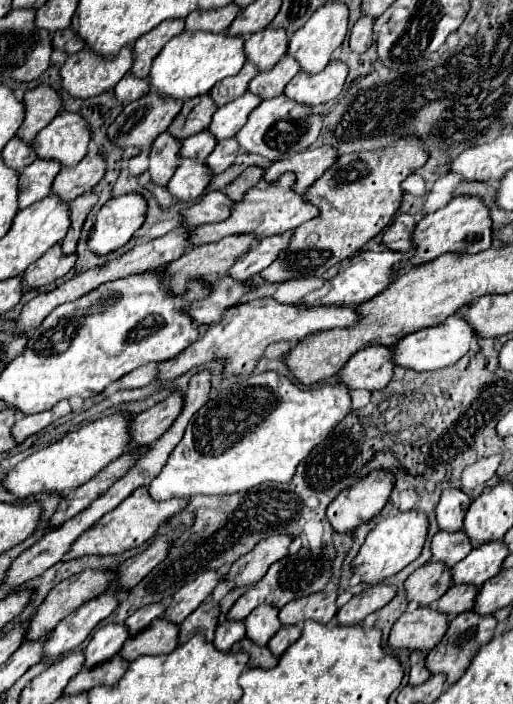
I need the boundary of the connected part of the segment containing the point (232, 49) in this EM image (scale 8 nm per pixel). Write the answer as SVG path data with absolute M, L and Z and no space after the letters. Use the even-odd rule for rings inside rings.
M182 32L174 36L162 52L154 58L150 68L150 88L152 92L158 92L162 98L172 100L190 100L202 94L208 94L208 90L218 84L220 80L234 76L244 66L244 38L236 36L230 38L226 34L210 34L210 32Z

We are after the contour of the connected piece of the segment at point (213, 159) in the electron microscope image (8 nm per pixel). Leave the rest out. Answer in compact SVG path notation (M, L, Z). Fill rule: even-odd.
M236 138L222 140L222 142L216 144L216 148L212 150L212 154L206 158L208 170L212 172L212 176L222 174L226 168L232 166L232 162L234 162L236 156L238 156L238 144L236 144Z

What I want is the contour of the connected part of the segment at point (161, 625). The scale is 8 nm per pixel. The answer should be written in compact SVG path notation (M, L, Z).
M154 620L146 630L128 638L118 656L132 662L142 654L168 654L176 648L178 626L166 620Z

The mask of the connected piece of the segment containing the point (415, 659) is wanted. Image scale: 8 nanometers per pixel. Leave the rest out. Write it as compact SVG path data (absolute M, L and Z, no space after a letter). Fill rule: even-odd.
M414 652L410 658L410 678L408 684L410 686L418 686L424 684L430 678L430 672L424 668L424 654L422 652Z

